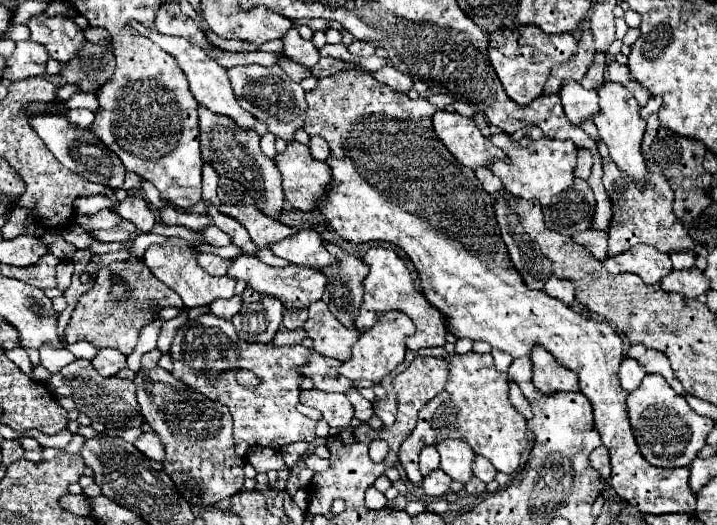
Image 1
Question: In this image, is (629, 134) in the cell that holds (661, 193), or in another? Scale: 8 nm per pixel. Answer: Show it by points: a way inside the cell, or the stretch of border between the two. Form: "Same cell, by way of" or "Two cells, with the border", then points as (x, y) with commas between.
Two cells, with the border (610, 158), (614, 161), (614, 164), (617, 164), (624, 178), (633, 180), (633, 183), (639, 189), (647, 188), (650, 173)

